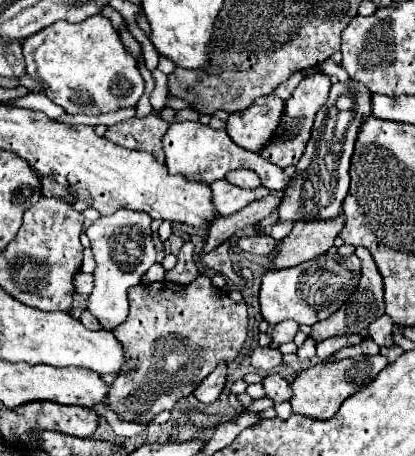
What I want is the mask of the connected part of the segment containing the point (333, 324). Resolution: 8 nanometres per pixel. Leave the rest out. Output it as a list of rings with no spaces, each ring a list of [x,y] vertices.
[[[357,248],[355,254],[359,256],[359,260],[363,260],[359,286],[349,296],[347,304],[343,304],[335,314],[331,314],[331,318],[327,318],[323,322],[317,322],[313,326],[311,338],[315,342],[321,342],[321,340],[331,338],[331,336],[343,336],[343,334],[361,334],[361,336],[367,336],[367,326],[371,322],[375,322],[379,316],[385,314],[385,304],[383,304],[383,278],[379,276],[379,270],[375,268],[375,260],[371,260],[371,254],[367,252],[367,248]]]

